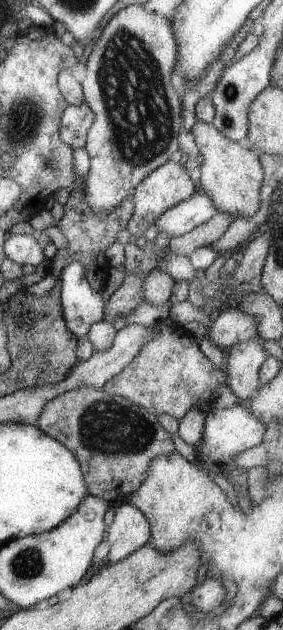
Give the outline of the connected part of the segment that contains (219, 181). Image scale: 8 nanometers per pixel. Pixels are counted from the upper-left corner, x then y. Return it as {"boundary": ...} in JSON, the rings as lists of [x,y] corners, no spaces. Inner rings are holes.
{"boundary":[[[196,121],[191,130],[195,146],[201,159],[200,190],[207,192],[218,212],[248,218],[259,208],[259,186],[263,180],[263,170],[257,156],[242,144],[228,140],[219,129],[211,124]]]}

